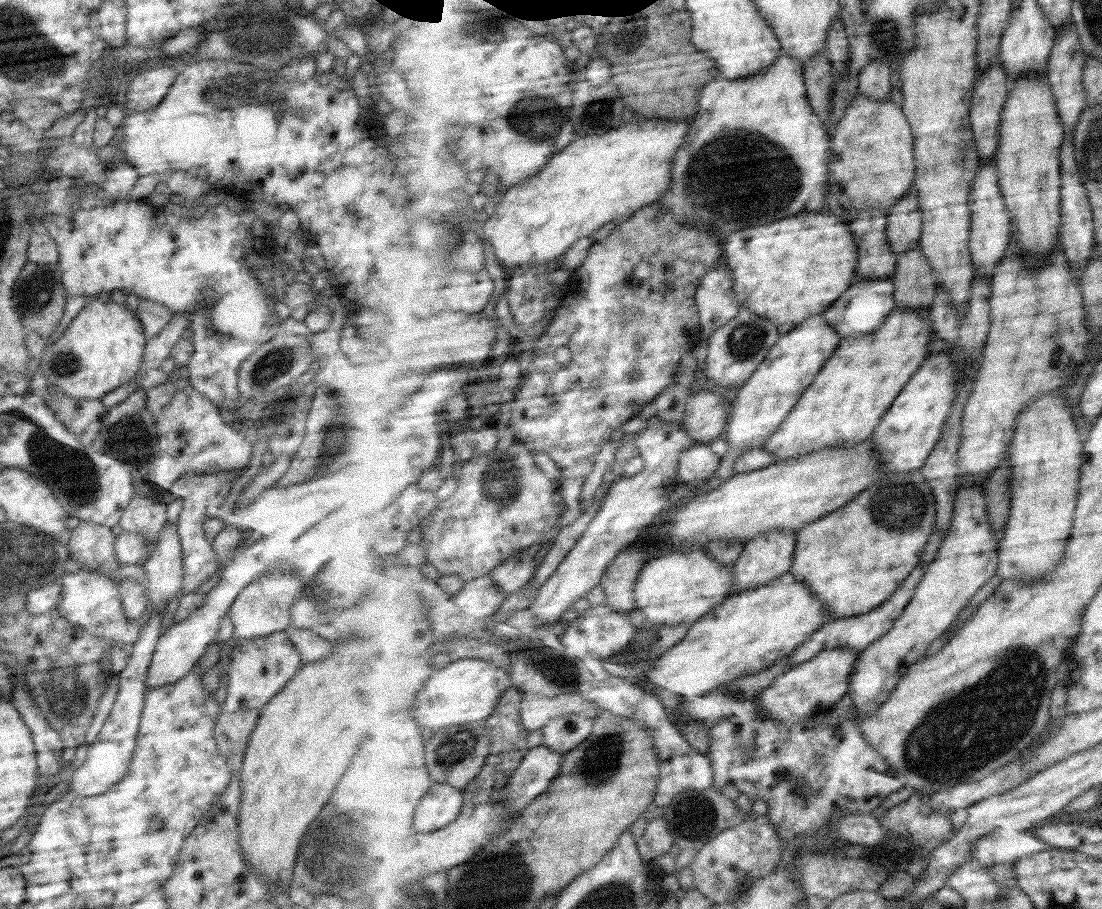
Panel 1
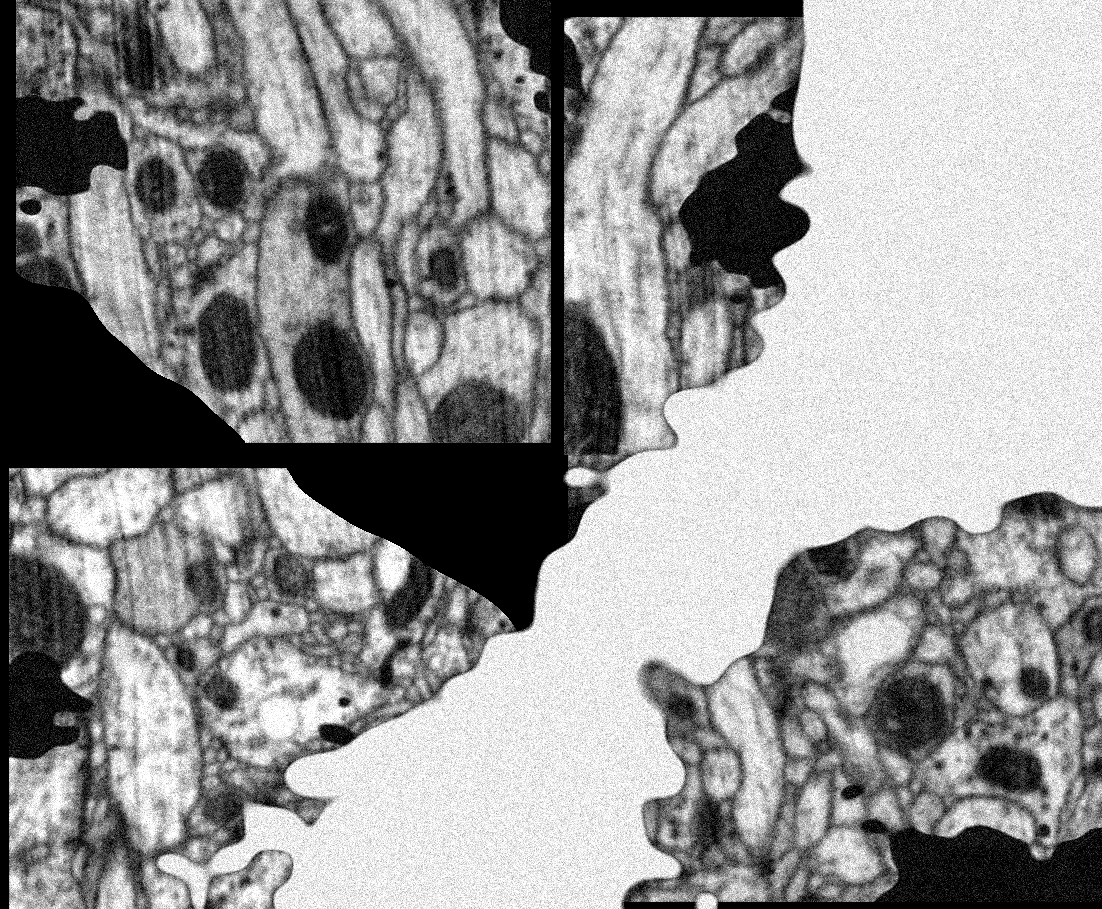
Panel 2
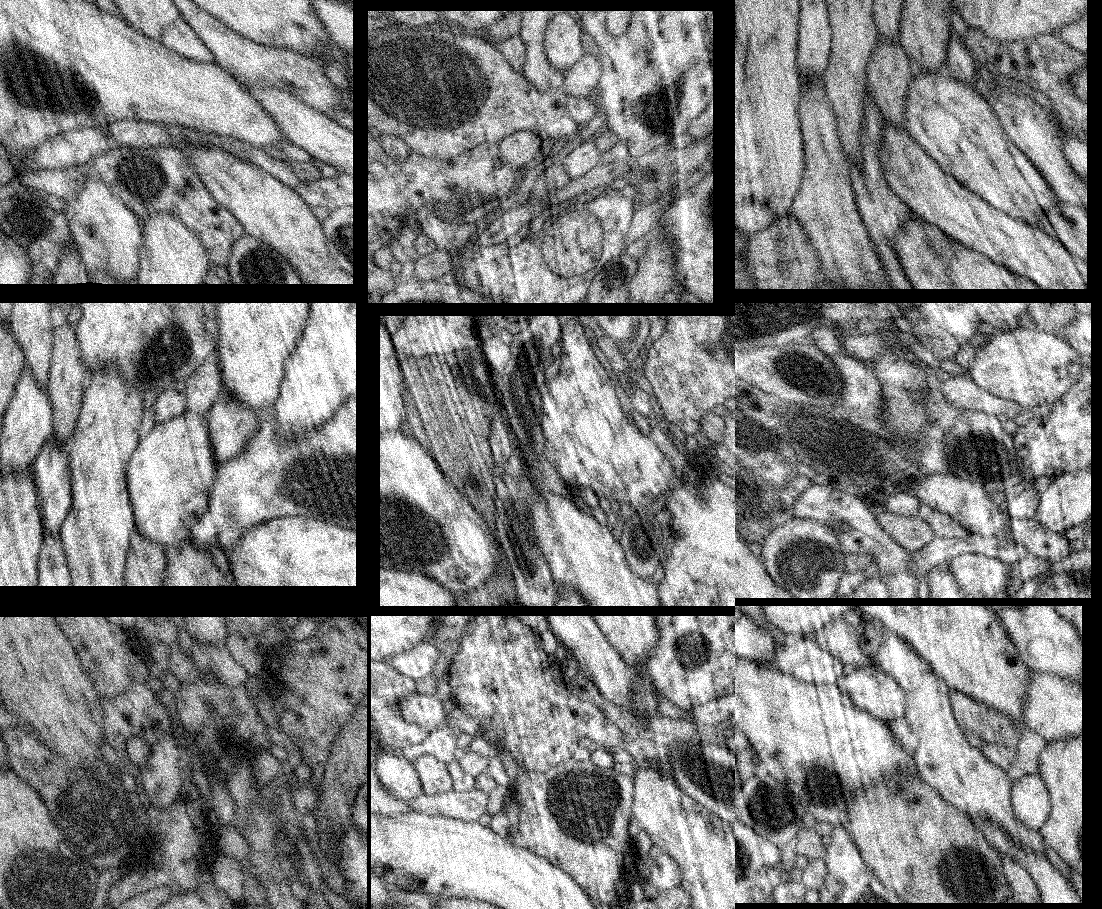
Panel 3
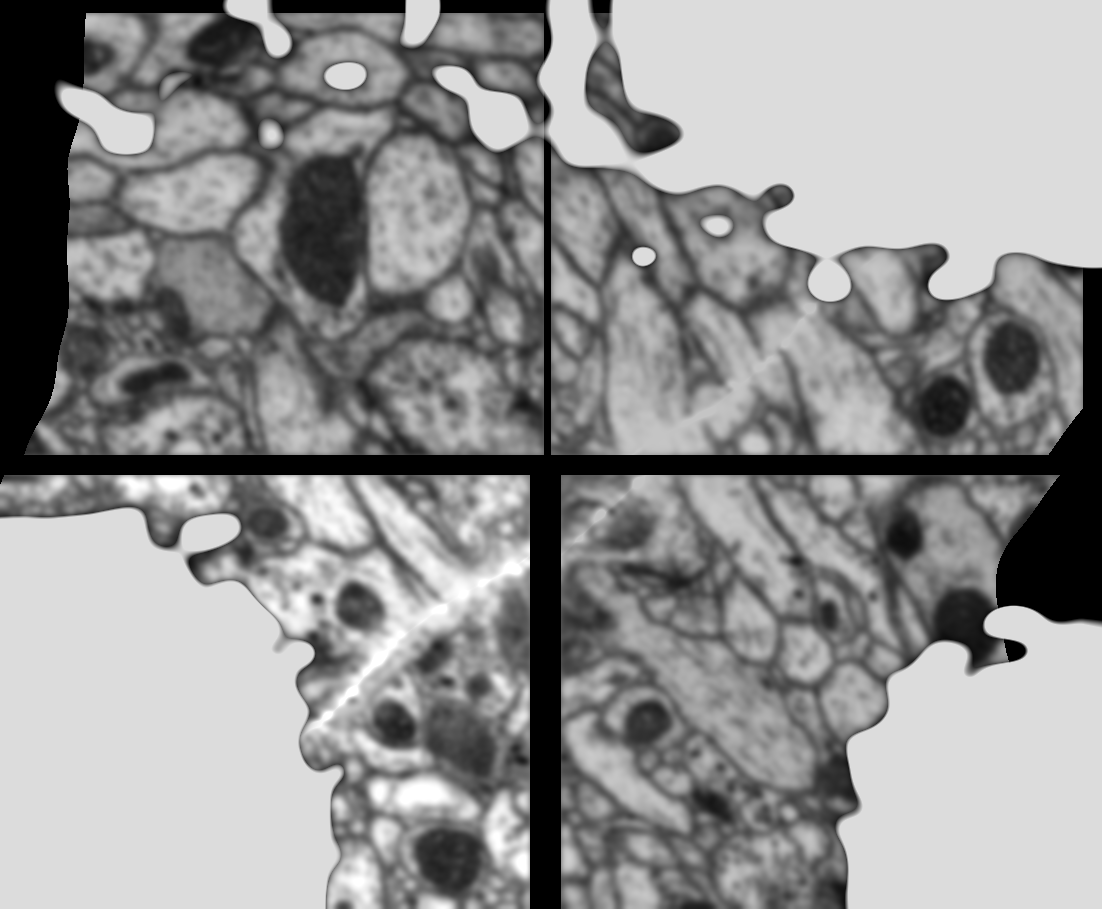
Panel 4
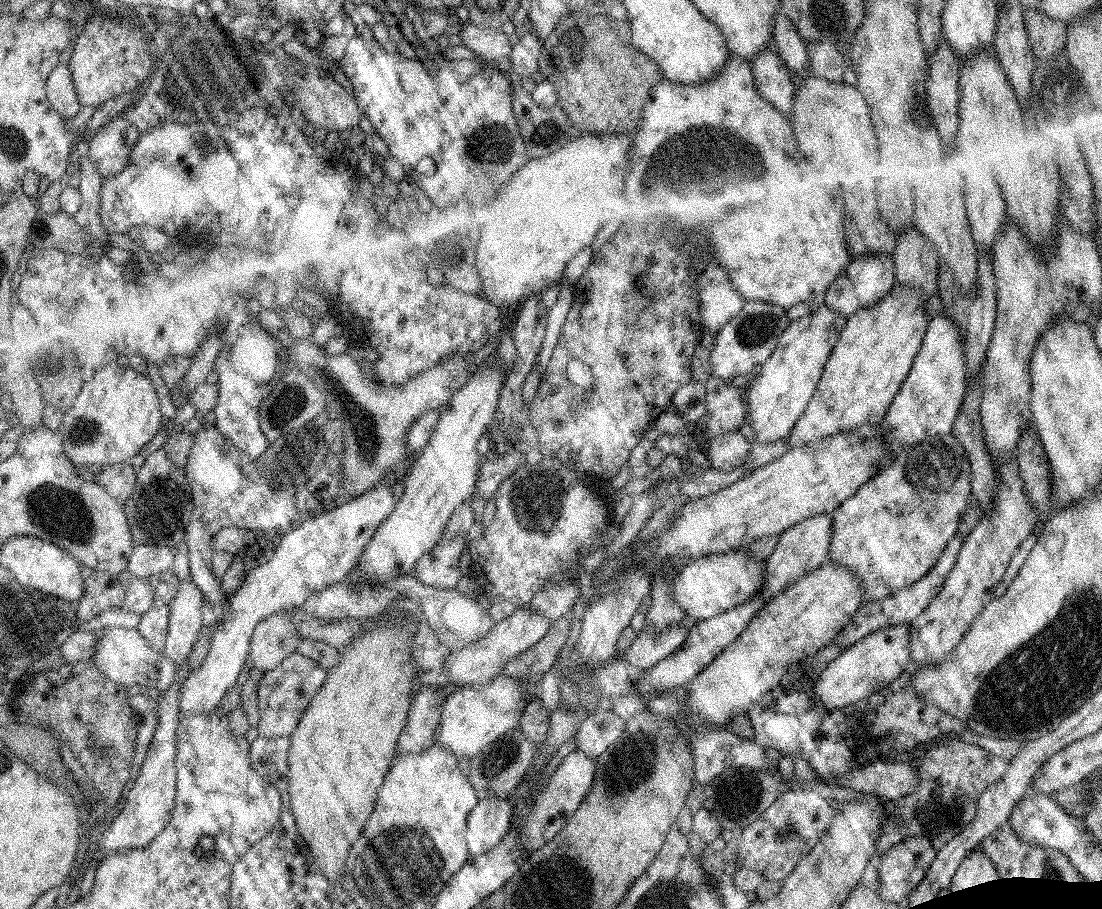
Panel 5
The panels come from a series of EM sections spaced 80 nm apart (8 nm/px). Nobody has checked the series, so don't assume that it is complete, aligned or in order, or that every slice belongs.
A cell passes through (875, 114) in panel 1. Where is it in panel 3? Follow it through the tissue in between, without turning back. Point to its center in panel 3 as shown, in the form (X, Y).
(169, 473)

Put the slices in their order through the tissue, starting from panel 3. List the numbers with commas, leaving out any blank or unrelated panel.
3, 4, 2, 5, 1

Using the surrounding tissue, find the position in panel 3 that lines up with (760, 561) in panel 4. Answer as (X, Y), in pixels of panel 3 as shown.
(957, 629)

